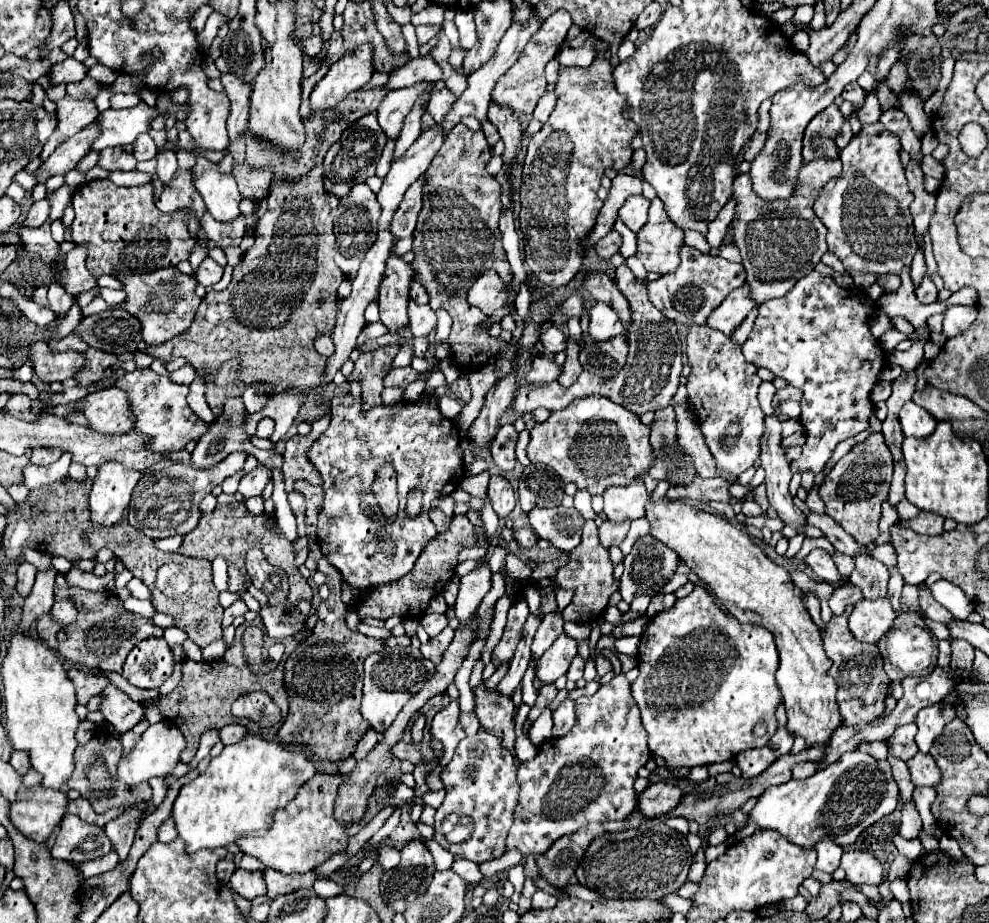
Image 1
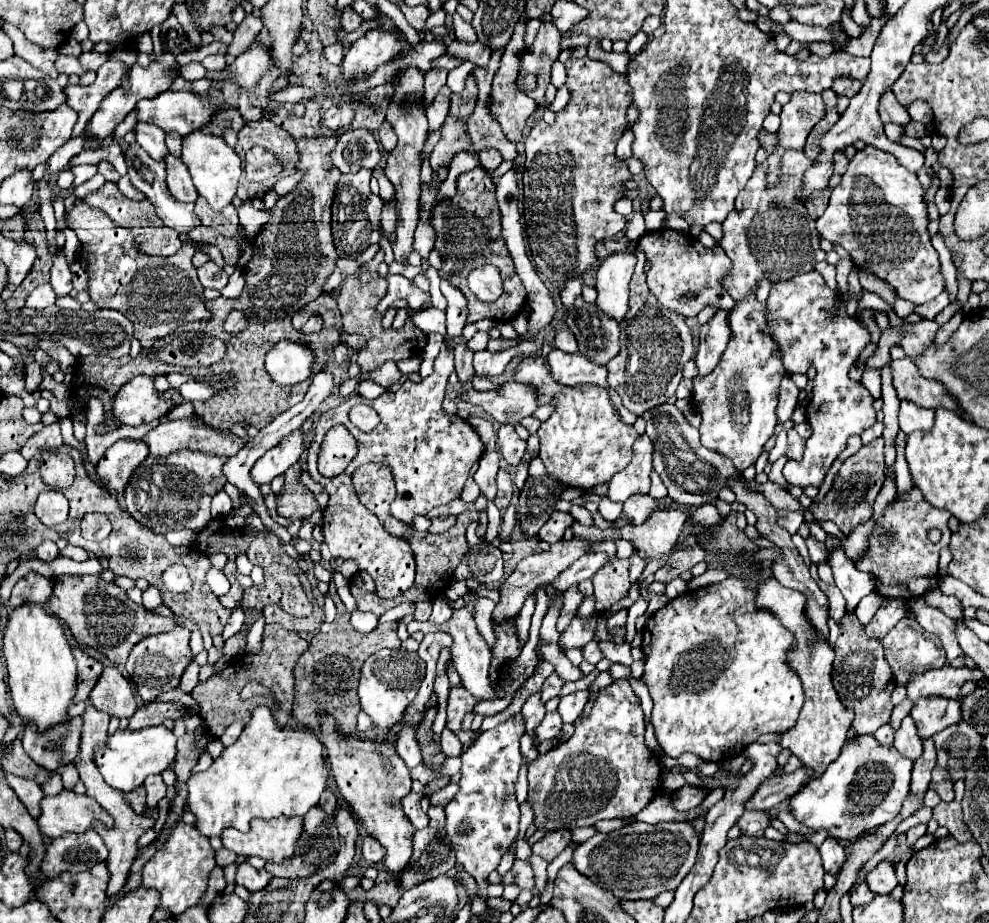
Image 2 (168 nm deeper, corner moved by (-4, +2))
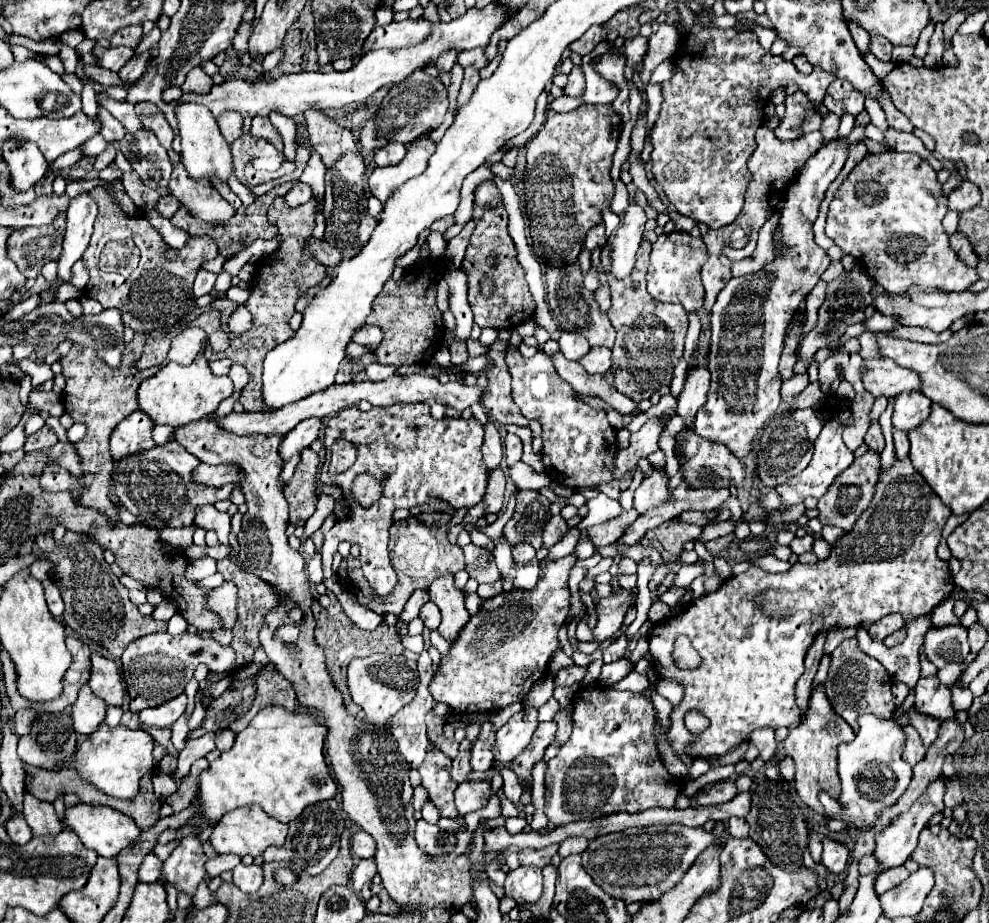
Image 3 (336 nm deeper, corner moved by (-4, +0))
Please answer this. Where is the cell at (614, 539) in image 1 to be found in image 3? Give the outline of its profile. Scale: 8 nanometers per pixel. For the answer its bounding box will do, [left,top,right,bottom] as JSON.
[634,470,668,514]

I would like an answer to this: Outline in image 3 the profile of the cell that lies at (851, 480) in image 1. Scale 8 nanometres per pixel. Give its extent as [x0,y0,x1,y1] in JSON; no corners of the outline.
[818,450,880,532]

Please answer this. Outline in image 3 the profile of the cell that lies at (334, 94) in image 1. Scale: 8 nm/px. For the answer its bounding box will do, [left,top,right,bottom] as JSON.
[364,16,432,50]

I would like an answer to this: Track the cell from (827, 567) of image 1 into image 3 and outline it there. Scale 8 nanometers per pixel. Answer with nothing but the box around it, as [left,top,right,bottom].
[790,534,814,556]

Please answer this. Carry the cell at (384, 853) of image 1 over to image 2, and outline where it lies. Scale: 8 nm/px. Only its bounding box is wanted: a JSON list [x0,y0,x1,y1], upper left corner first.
[362,836,384,864]

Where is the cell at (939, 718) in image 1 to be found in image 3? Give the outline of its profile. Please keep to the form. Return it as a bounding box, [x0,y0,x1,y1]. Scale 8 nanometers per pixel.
[914,676,954,720]

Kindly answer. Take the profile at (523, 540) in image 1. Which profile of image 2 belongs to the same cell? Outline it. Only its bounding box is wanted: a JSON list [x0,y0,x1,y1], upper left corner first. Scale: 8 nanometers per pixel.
[537,510,574,545]

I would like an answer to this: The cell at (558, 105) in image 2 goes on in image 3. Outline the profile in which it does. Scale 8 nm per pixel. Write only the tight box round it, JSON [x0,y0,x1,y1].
[564,64,584,96]

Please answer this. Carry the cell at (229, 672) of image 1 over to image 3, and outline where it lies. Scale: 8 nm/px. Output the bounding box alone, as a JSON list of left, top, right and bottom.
[230,666,296,732]

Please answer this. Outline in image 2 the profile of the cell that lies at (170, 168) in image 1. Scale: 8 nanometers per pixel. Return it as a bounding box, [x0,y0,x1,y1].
[136,124,170,162]

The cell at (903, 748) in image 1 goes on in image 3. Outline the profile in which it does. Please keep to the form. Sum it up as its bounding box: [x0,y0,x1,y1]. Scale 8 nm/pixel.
[904,726,926,764]

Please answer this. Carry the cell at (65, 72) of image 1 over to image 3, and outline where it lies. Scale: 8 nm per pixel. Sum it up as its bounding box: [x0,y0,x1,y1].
[94,46,134,70]

